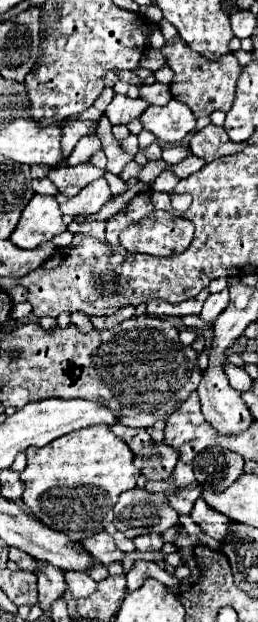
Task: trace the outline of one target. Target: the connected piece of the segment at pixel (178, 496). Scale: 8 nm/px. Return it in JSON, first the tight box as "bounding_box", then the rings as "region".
{"bounding_box":[168,484,200,516],"region":[[[198,484],[186,486],[186,488],[182,488],[180,492],[176,492],[176,494],[168,496],[168,500],[170,500],[172,508],[174,508],[178,514],[190,516],[190,510],[192,510],[194,502],[200,498],[200,494],[198,494],[198,492],[194,492],[194,490],[196,490],[196,486],[198,486]]]}

